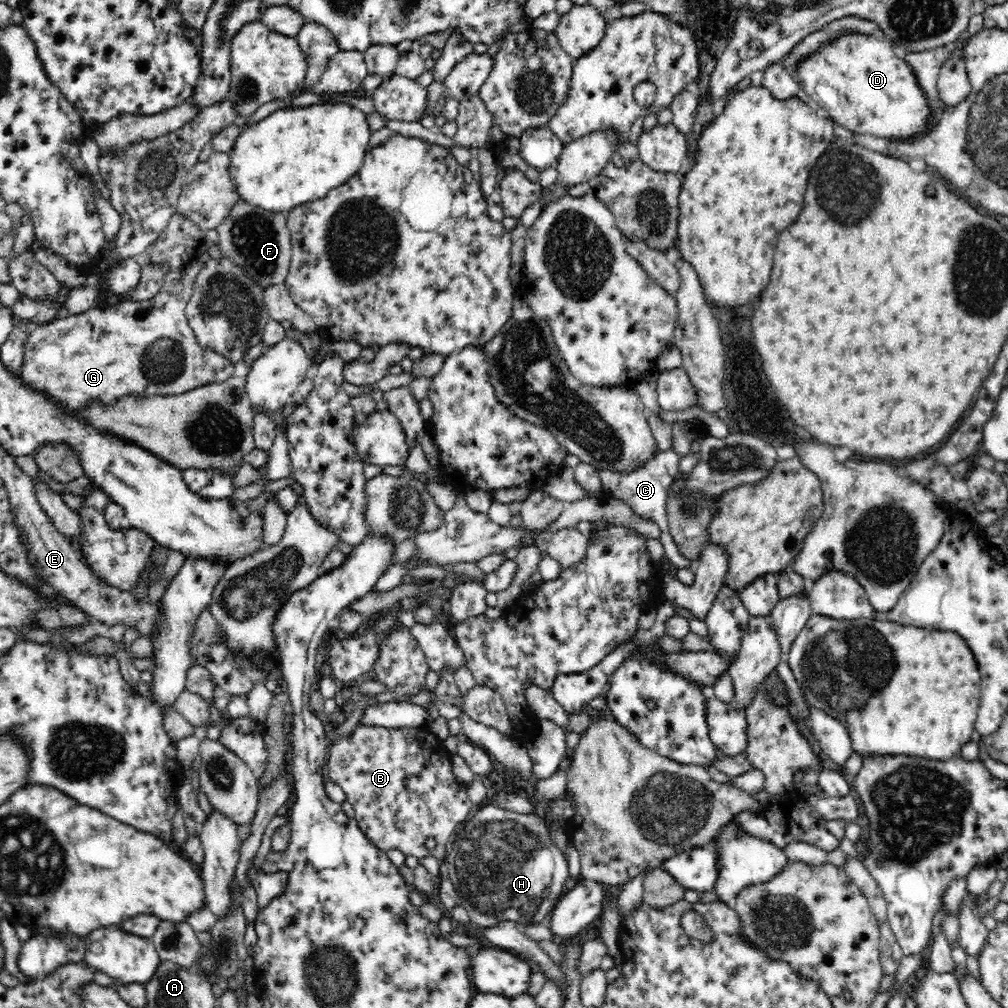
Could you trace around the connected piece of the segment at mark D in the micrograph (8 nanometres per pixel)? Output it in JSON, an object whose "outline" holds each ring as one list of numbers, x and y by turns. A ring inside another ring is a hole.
{"outline":[[846,34,802,62,796,77,801,81,806,100,829,119,855,133,870,134,886,142,914,141,922,139,924,134,930,134,936,128,937,110,918,81,916,71,905,58,898,58,894,54,892,44,886,38,881,40,870,34]]}

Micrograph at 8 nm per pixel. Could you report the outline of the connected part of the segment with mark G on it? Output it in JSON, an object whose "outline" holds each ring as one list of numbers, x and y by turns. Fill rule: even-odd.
{"outline":[[174,214,153,243,152,252,148,254,148,262,168,261,170,265,170,274,158,296,154,296,152,300,131,303,126,300,106,302,86,312,70,314,52,323,32,327,23,342,23,364,18,374,23,386,68,409,83,409,98,401,113,403,116,397,126,393,136,396,175,395,232,376,234,365,196,342,185,315,197,274,210,260,206,255,209,241,205,236,203,230]]}

